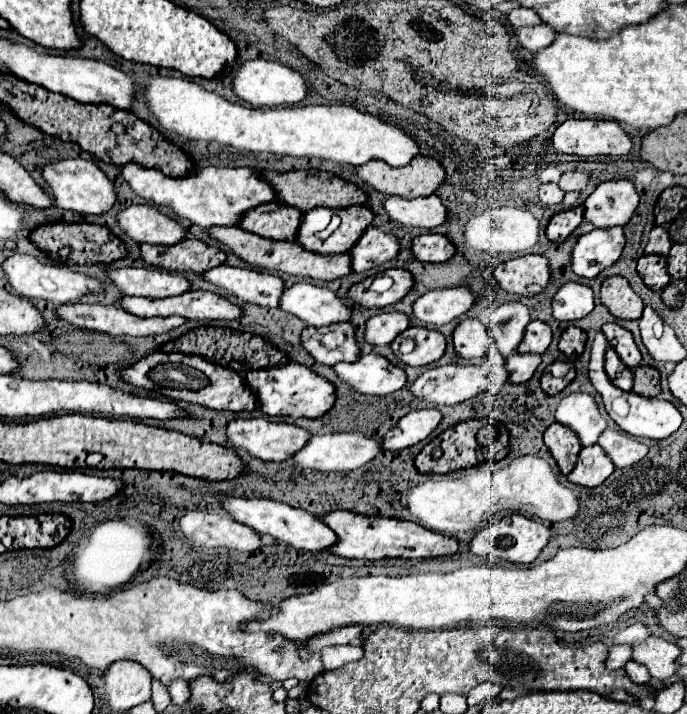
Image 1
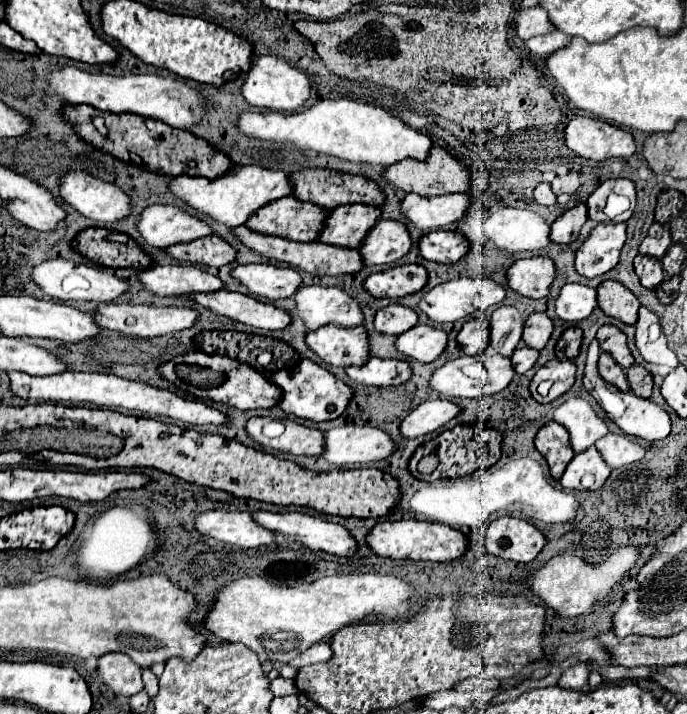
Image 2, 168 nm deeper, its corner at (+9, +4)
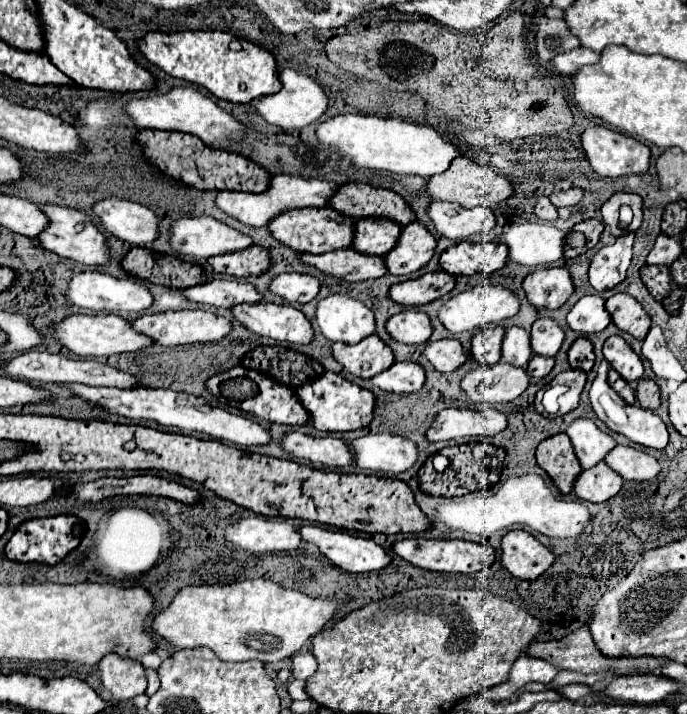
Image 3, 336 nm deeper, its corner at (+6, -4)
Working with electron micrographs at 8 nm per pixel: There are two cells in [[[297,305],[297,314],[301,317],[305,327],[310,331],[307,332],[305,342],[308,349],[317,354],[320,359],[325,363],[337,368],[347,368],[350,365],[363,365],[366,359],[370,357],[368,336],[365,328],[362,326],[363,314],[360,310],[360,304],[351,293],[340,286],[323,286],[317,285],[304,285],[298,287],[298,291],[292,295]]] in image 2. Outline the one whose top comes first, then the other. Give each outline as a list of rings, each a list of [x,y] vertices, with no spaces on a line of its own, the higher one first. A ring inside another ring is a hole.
[[[304,285],[292,295],[297,314],[309,330],[334,323],[341,327],[358,327],[363,322],[360,304],[340,286]]]
[[[330,323],[307,332],[308,349],[325,363],[337,368],[363,365],[370,357],[368,336],[362,324],[341,327]]]

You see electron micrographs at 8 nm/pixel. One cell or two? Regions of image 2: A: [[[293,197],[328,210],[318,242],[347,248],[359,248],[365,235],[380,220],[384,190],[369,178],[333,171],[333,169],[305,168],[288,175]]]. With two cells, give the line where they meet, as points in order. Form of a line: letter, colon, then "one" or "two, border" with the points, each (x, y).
A: two, border (380, 207), (373, 204), (353, 203), (341, 204), (328, 211)

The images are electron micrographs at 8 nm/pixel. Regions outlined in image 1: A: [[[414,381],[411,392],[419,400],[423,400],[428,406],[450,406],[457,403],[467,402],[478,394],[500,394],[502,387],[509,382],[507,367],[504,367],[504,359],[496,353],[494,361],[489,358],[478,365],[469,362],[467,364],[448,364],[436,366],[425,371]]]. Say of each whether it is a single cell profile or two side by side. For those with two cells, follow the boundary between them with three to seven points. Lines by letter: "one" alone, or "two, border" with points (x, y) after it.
A: one

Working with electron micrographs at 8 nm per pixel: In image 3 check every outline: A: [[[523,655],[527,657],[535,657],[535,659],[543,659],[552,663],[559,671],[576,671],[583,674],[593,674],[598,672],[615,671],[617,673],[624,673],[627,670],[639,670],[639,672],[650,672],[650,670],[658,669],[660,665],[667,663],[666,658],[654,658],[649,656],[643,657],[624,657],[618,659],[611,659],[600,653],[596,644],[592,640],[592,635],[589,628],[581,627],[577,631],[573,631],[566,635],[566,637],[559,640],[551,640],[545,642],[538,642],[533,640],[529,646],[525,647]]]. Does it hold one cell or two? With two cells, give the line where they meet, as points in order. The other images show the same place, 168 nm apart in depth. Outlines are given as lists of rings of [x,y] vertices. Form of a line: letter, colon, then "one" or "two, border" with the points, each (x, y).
A: one

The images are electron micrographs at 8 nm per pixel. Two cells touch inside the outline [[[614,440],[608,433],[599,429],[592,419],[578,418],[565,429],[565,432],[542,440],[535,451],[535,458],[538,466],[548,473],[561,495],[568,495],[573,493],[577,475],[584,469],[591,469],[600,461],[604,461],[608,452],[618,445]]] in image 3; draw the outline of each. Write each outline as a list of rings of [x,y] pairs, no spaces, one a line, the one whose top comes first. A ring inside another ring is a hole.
[[[589,418],[574,420],[565,433],[570,438],[582,470],[591,469],[604,461],[608,452],[618,445],[613,437],[599,429],[596,422]]]
[[[565,432],[542,440],[536,452],[536,460],[561,495],[573,493],[577,475],[582,473],[582,467],[573,451],[573,445]]]

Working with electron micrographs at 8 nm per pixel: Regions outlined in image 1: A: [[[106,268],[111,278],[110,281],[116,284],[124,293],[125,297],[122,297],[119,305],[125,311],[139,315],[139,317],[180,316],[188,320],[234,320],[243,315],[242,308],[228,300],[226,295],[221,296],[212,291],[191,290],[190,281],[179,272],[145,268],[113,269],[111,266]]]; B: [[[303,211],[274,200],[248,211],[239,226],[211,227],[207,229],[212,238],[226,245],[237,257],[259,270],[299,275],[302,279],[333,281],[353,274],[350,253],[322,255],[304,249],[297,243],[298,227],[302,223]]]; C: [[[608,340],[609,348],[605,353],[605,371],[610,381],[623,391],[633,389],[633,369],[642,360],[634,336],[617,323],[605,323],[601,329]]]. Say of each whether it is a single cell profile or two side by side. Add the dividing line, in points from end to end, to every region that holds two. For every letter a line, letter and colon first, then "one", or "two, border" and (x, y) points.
A: two, border (190, 290), (172, 296), (155, 298), (136, 295), (125, 296)
B: two, border (238, 226), (267, 238), (294, 240)
C: two, border (609, 347), (620, 359), (632, 369)

